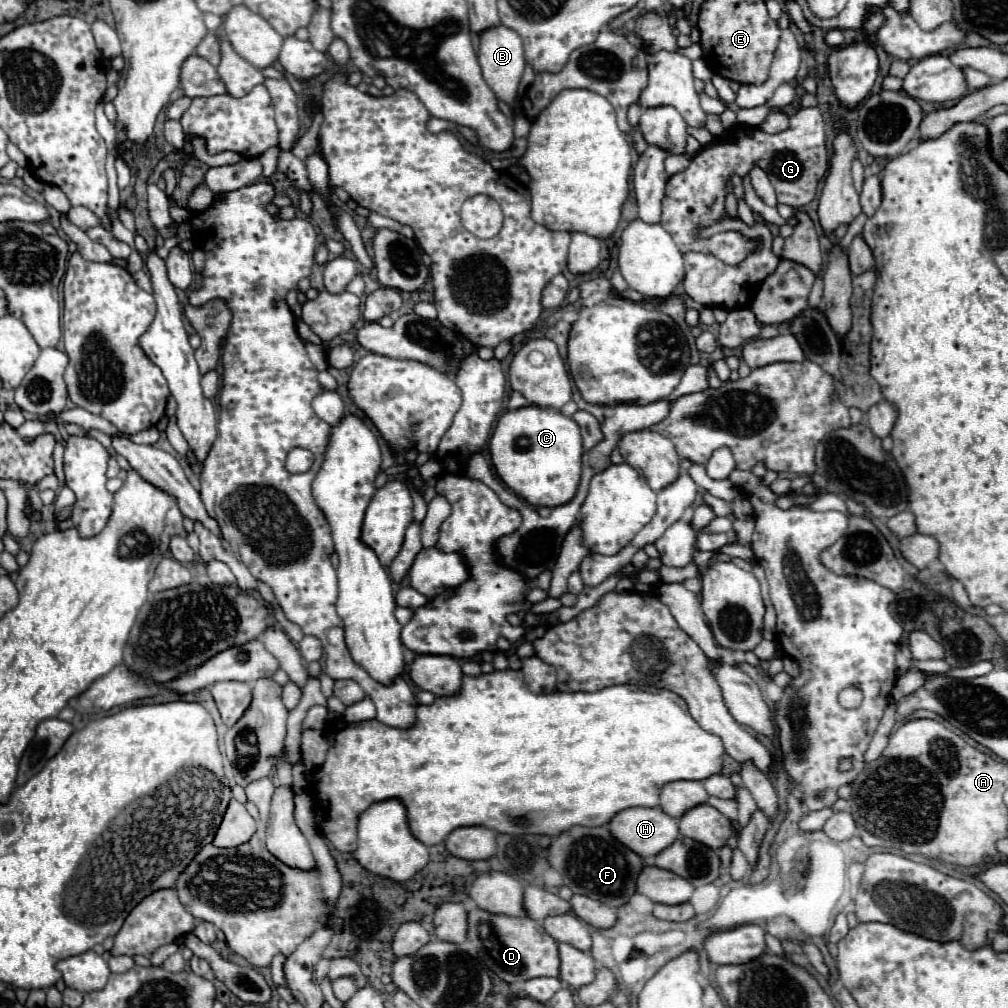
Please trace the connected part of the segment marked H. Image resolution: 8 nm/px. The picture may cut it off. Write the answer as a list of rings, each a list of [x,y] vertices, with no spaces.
[[[659,807],[625,809],[611,819],[609,829],[641,857],[653,857],[679,839],[679,821],[665,815]]]

